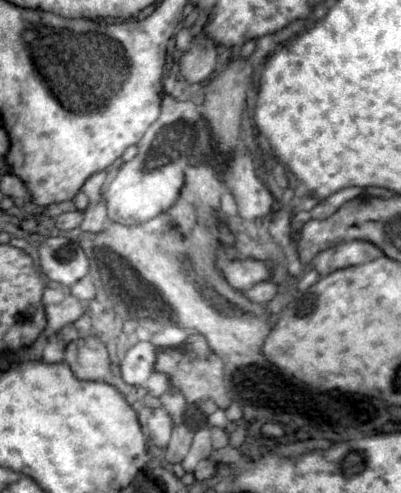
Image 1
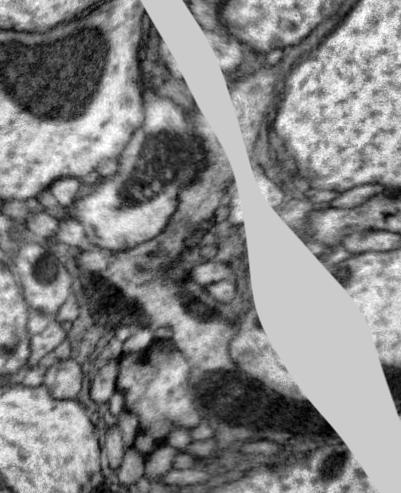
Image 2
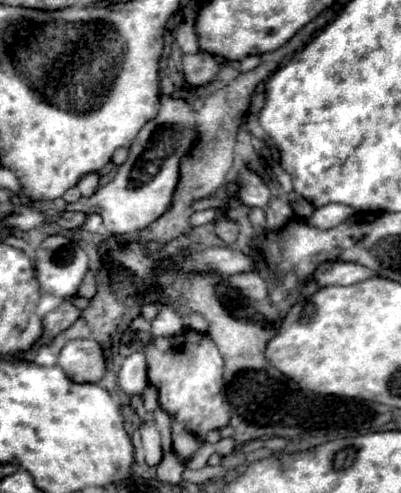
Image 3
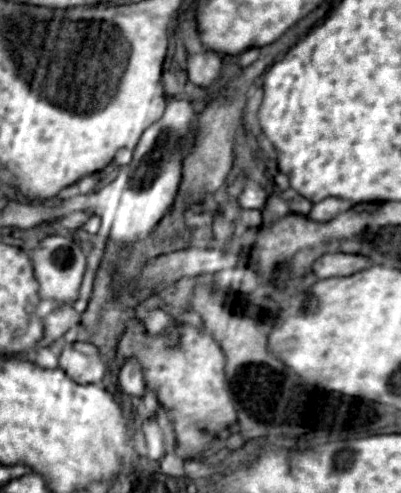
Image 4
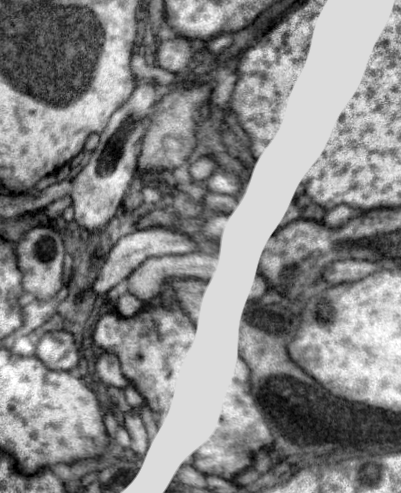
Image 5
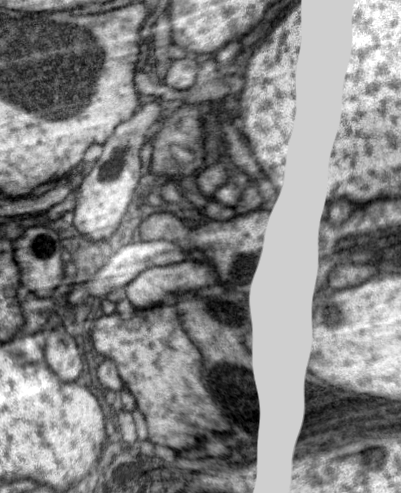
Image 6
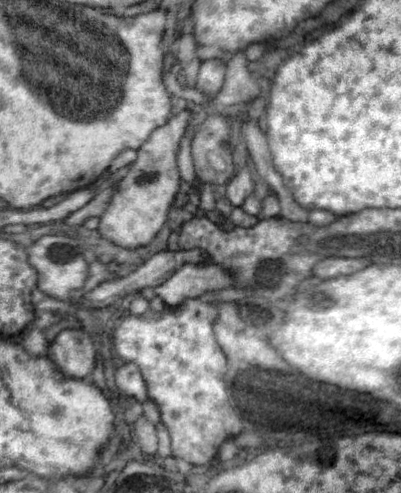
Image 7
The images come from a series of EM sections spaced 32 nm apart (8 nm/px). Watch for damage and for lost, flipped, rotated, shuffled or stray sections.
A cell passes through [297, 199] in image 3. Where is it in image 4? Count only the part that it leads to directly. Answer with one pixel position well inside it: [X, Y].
[298, 205]

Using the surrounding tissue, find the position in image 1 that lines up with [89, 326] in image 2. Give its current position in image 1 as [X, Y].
[108, 306]

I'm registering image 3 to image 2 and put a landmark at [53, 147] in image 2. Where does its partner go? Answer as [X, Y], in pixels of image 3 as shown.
[76, 142]

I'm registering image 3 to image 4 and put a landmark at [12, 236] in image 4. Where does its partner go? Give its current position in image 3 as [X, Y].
[14, 237]

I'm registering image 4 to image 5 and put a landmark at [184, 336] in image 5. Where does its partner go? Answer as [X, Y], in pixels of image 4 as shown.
[205, 347]

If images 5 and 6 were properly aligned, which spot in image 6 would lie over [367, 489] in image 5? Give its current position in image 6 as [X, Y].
[373, 472]

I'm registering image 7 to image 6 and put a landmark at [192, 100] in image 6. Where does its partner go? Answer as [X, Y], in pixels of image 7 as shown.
[222, 101]

